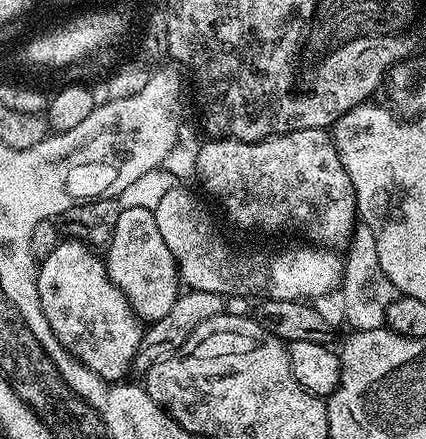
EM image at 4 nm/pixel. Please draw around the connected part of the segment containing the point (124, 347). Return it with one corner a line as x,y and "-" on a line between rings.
68,237
61,241
48,256
39,260
36,272
38,301
42,305
46,321
50,323
50,329
58,337
60,344
98,377
102,377
108,383
119,383
127,376
124,374
132,371
132,362
138,353
146,327
134,313
122,289
118,289
110,281
107,262
96,255
99,254
79,239

